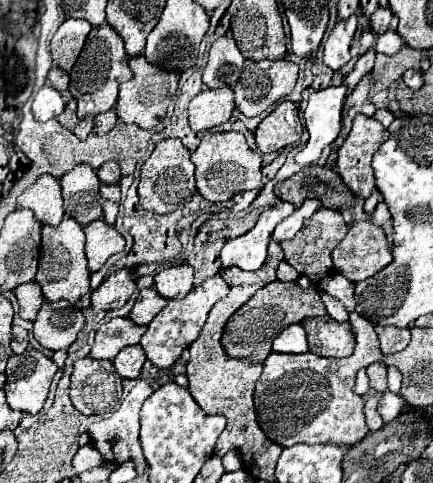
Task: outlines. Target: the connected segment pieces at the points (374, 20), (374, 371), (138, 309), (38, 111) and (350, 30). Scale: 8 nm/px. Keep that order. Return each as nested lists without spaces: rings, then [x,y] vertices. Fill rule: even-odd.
[[[378,8],[372,16],[370,16],[370,26],[372,26],[372,32],[378,36],[378,34],[384,34],[388,30],[388,24],[392,20],[392,12],[390,8]]]
[[[374,362],[366,368],[368,372],[368,378],[370,378],[370,386],[376,390],[376,392],[386,392],[388,386],[386,386],[386,366],[382,362]]]
[[[144,288],[140,290],[140,296],[134,302],[130,318],[136,324],[148,324],[164,306],[166,306],[166,300],[154,288]]]
[[[42,86],[38,90],[38,94],[34,96],[34,102],[32,102],[32,114],[38,122],[46,122],[46,120],[52,120],[56,116],[60,116],[64,110],[64,100],[60,96],[60,92],[52,86]]]
[[[356,14],[350,20],[340,20],[334,30],[330,32],[324,44],[324,64],[330,70],[340,70],[352,56],[350,56],[350,42],[356,32]]]

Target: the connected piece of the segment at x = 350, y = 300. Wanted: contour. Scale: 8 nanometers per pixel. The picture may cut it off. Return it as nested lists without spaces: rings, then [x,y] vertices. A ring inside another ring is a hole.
[[[330,272],[324,280],[320,280],[320,288],[326,294],[338,298],[348,312],[354,310],[354,284],[344,276],[340,276],[338,272]]]

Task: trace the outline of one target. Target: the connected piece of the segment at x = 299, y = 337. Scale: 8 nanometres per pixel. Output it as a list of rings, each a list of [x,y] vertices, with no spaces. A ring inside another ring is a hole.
[[[292,324],[286,330],[282,330],[274,338],[272,352],[280,352],[280,354],[302,354],[302,352],[308,352],[306,332],[302,330],[302,326],[300,324]]]

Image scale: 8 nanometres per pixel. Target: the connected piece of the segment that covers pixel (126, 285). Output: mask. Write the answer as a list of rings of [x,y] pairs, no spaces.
[[[120,268],[110,276],[106,276],[100,288],[92,292],[92,310],[100,312],[122,308],[134,290],[136,282],[132,276],[132,268]]]

